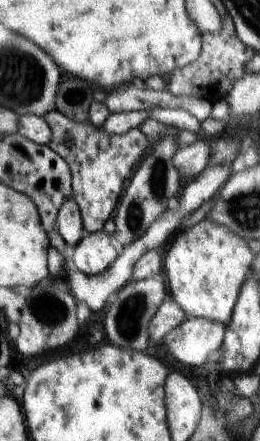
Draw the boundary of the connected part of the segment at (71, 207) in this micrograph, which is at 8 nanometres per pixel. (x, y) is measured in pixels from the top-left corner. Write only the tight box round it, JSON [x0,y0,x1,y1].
[56,197,84,251]

